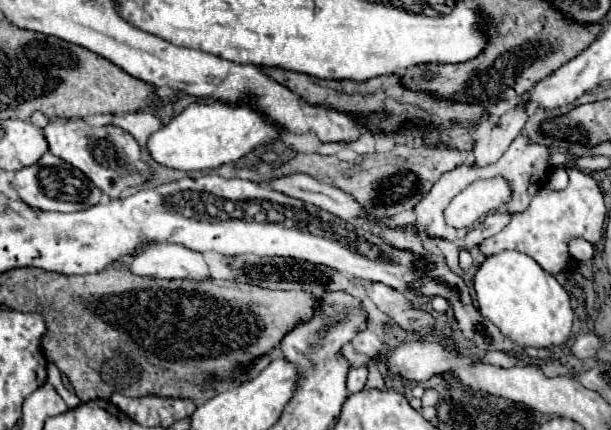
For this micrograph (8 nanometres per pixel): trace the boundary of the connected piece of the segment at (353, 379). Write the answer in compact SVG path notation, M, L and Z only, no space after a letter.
M354 368L348 372L348 378L346 378L346 388L350 394L354 392L360 392L366 384L366 378L368 378L368 370L366 368Z

